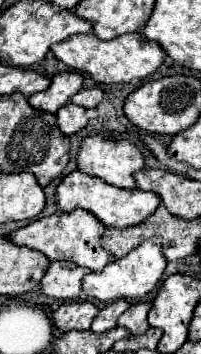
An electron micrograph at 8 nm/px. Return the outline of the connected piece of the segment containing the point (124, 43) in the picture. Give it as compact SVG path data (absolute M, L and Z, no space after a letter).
M140 32L122 34L108 42L96 38L94 34L76 34L54 44L50 50L60 62L76 72L88 74L96 84L124 84L130 80L144 80L154 74L164 60L164 50L156 42L146 40L146 36Z

